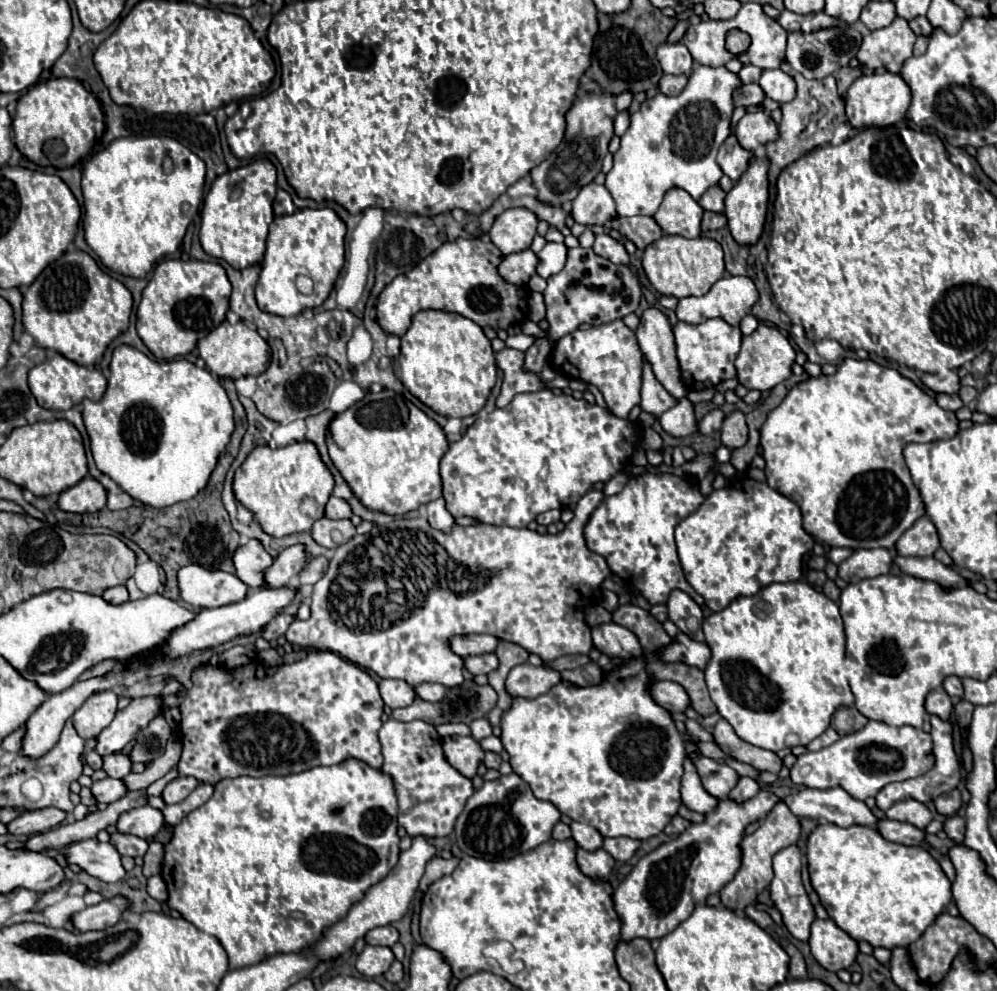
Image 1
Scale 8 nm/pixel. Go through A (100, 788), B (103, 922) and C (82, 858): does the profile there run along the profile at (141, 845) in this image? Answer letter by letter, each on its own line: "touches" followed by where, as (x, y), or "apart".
A: apart
B: apart
C: touches (115, 848)

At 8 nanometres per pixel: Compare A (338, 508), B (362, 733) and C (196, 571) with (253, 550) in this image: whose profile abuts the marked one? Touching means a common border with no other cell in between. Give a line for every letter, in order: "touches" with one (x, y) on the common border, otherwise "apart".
A: apart
B: apart
C: touches (241, 580)

